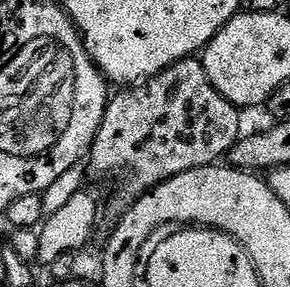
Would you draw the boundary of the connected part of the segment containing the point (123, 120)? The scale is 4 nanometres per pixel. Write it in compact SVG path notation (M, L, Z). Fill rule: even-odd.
M196 57L185 58L169 66L163 73L149 79L144 88L125 88L117 93L110 97L109 105L105 107L101 127L89 149L87 166L92 177L94 174L97 178L114 178L121 182L121 190L129 200L140 198L168 178L220 163L224 159L221 157L224 154L226 157L242 137L242 111L214 88L203 64Z

